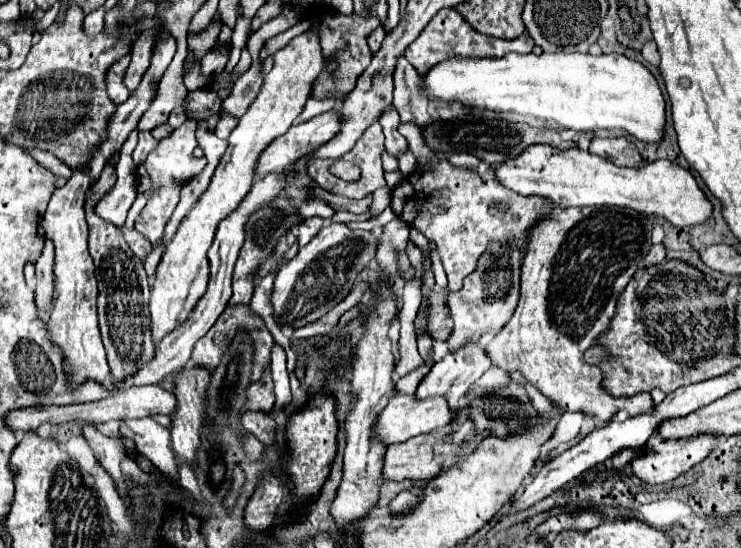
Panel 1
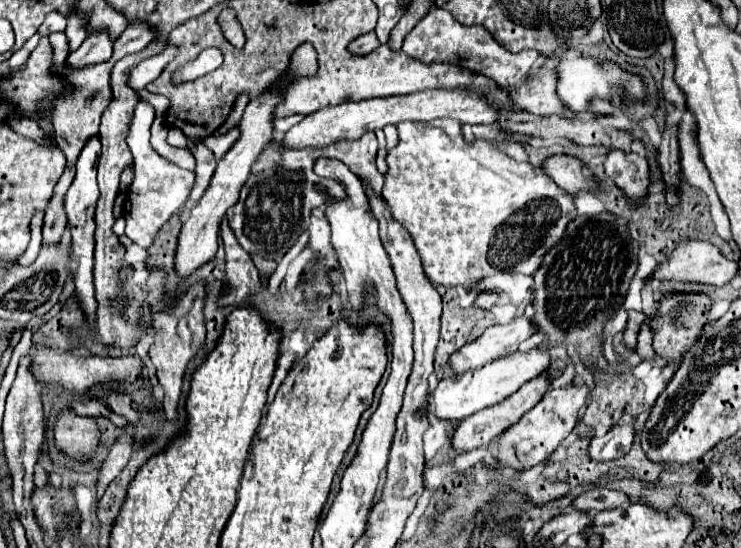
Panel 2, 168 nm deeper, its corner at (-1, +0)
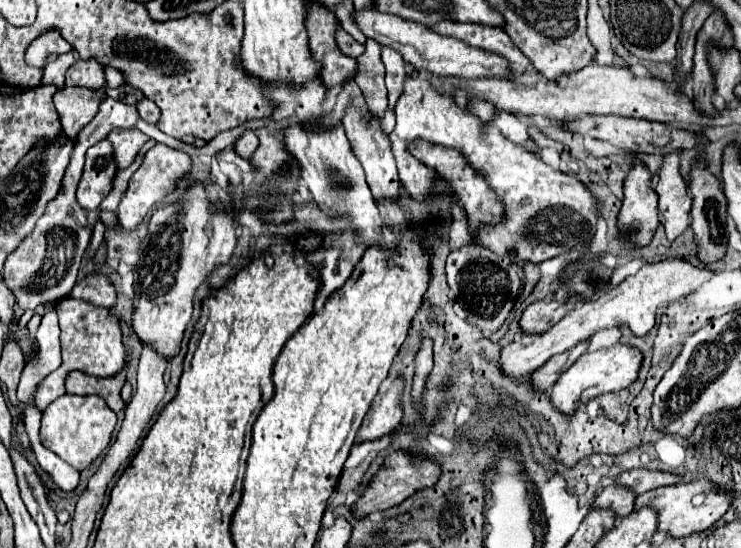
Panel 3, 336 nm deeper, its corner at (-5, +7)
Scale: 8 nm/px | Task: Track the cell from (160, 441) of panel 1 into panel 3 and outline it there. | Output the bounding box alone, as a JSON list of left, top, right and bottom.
[40,301,124,393]

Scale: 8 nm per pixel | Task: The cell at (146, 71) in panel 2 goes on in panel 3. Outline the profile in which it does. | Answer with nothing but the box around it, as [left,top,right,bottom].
[106,67,126,87]

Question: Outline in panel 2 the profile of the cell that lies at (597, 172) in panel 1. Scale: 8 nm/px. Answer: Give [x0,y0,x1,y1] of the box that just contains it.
[542,156,596,196]

